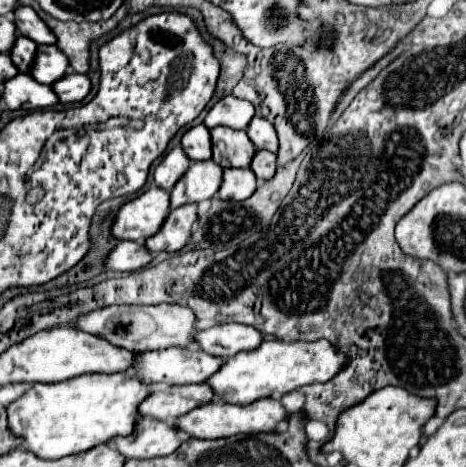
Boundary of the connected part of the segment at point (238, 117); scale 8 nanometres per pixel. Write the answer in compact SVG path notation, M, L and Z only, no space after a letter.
M225 96L209 110L209 114L205 118L205 126L209 130L217 128L217 126L245 130L253 116L255 116L255 108L251 102L239 100L235 96Z

